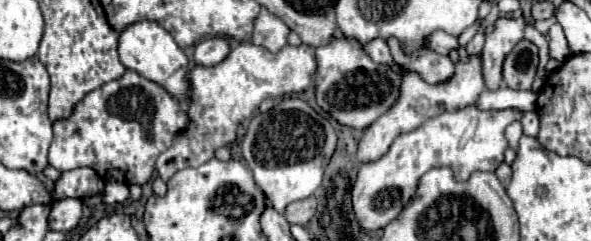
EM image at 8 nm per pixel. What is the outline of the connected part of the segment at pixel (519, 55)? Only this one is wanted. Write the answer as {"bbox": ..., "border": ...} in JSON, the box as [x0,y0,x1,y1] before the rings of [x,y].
{"bbox":[503,40,539,90],"border":[[[521,40],[503,64],[503,80],[513,90],[531,90],[539,66],[539,50],[533,42]]]}

